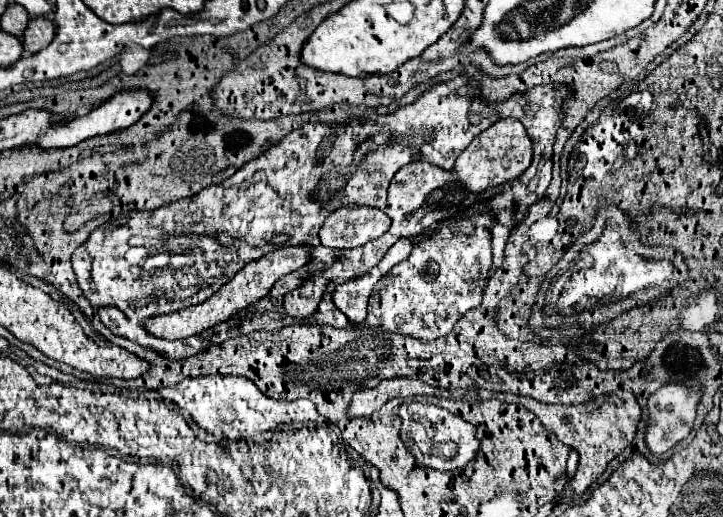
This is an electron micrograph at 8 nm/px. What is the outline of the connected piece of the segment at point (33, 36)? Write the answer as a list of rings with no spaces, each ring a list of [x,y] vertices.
[[[33,17],[21,37],[27,53],[35,53],[45,49],[55,35],[55,25],[47,17]]]

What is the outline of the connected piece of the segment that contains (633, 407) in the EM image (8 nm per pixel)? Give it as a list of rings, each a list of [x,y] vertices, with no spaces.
[[[483,391],[481,399],[501,399],[507,403],[519,403],[527,411],[535,413],[535,417],[541,419],[547,431],[551,431],[565,445],[579,451],[581,463],[577,473],[583,473],[583,485],[593,485],[593,481],[597,481],[597,477],[605,471],[611,459],[617,457],[633,441],[637,423],[641,419],[641,407],[631,391],[619,391],[619,393],[613,393],[611,397],[595,399],[591,403],[581,403],[581,405],[547,405],[531,397],[509,395],[509,393],[489,393],[489,391]]]

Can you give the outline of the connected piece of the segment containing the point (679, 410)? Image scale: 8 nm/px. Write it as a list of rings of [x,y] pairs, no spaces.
[[[663,385],[659,391],[649,395],[649,399],[647,399],[649,421],[647,421],[647,427],[645,427],[645,443],[647,443],[651,453],[663,455],[691,433],[699,397],[701,397],[699,387],[687,389],[683,385]]]

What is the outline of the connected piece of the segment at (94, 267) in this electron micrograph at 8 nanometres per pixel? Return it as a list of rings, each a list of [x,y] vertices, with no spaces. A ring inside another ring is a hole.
[[[455,77],[455,81],[441,83],[433,87],[433,91],[423,93],[415,103],[397,109],[397,113],[387,115],[387,117],[371,117],[363,121],[351,121],[349,125],[323,125],[323,123],[305,123],[303,127],[291,131],[277,147],[271,147],[263,157],[263,165],[255,165],[255,189],[243,189],[243,193],[223,193],[223,201],[215,205],[211,201],[211,193],[203,193],[203,189],[195,197],[179,199],[175,203],[163,205],[155,211],[131,211],[125,215],[119,215],[115,219],[109,219],[107,223],[99,225],[89,239],[79,245],[71,257],[73,261],[73,271],[77,275],[77,283],[83,289],[83,295],[89,299],[89,303],[99,309],[105,305],[113,305],[123,311],[127,317],[125,325],[125,337],[137,341],[143,347],[151,349],[169,349],[169,345],[181,345],[181,341],[167,341],[151,335],[145,329],[145,321],[149,317],[165,315],[183,309],[183,289],[187,289],[189,277],[197,277],[197,273],[203,273],[203,267],[217,267],[217,255],[231,251],[233,263],[243,267],[245,261],[241,257],[259,259],[271,249],[287,247],[287,245],[297,245],[297,243],[317,243],[317,233],[325,219],[339,207],[345,205],[371,205],[385,209],[387,207],[387,193],[379,191],[369,191],[367,181],[371,175],[377,175],[383,171],[389,171],[389,179],[393,173],[403,167],[407,161],[427,161],[441,169],[451,169],[455,165],[459,153],[471,143],[473,137],[477,137],[481,131],[487,127],[495,125],[501,115],[503,117],[513,117],[517,121],[523,121],[527,135],[533,143],[533,160],[531,167],[513,181],[513,195],[523,195],[523,205],[519,205],[519,213],[515,215],[513,223],[521,221],[529,207],[545,195],[545,189],[551,181],[551,151],[555,143],[555,133],[559,129],[559,117],[561,117],[561,105],[567,97],[569,91],[565,89],[555,89],[555,85],[539,85],[533,89],[527,89],[523,93],[515,93],[501,105],[483,105],[477,95],[477,85],[467,81],[467,77]]]

